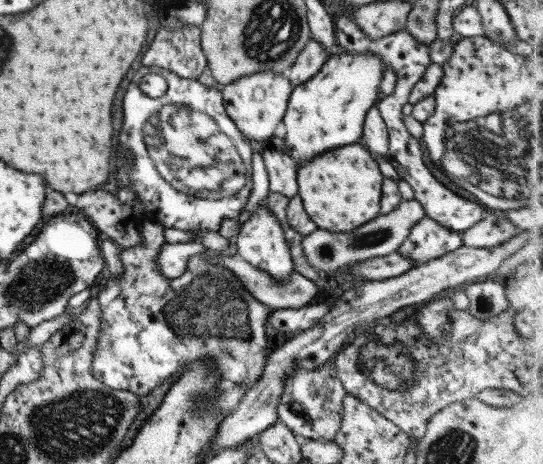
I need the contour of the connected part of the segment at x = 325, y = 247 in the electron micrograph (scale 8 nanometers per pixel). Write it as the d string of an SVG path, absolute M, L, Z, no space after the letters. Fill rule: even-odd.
M400 199L395 209L391 209L383 215L377 215L373 220L359 226L359 228L341 233L316 228L311 234L302 236L297 245L301 247L309 265L317 270L332 273L337 268L350 265L355 261L387 256L387 254L395 252L401 242L404 242L409 236L411 226L414 226L415 222L419 222L423 216L423 207L415 199Z

